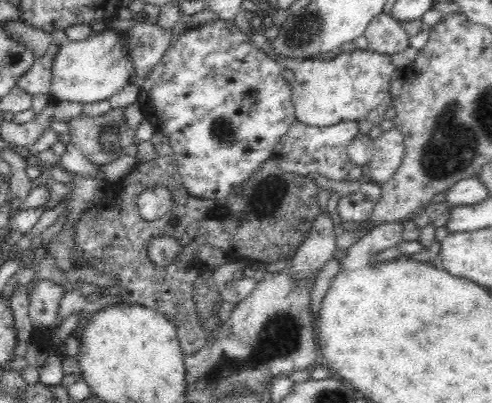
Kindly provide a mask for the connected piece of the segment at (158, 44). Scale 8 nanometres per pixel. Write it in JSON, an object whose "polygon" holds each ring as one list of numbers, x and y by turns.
{"polygon":[[139,16,137,23,123,35,126,36,126,47,130,50,130,59,136,67,131,83,142,88,146,77,154,71,171,46,172,30,163,30,153,21]]}

